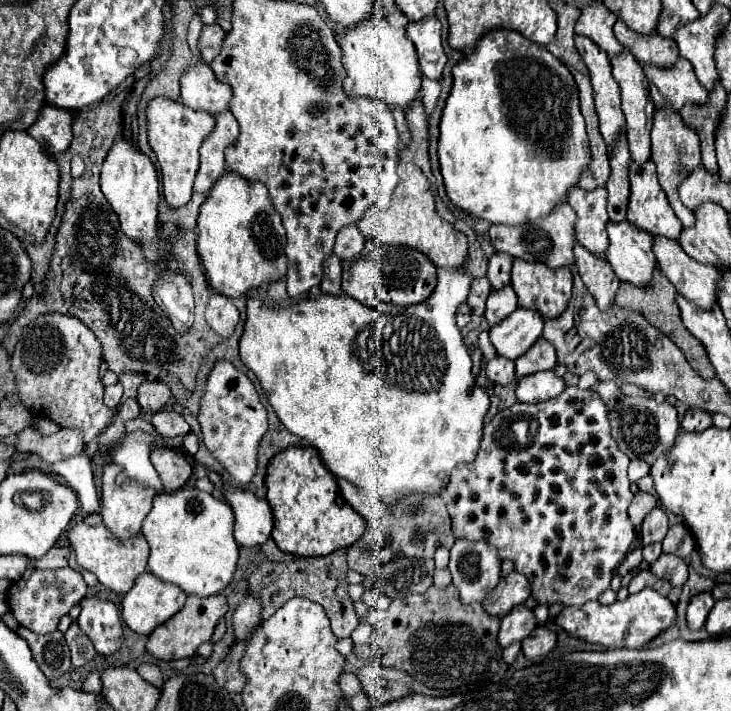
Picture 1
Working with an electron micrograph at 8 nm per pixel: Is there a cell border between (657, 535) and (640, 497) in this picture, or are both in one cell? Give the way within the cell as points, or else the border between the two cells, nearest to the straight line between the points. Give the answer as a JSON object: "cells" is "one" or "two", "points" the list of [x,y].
{"cells":"two","points":[[638,531],[641,529],[643,520],[649,515],[649,512],[651,512],[651,510],[654,510],[657,507]]}

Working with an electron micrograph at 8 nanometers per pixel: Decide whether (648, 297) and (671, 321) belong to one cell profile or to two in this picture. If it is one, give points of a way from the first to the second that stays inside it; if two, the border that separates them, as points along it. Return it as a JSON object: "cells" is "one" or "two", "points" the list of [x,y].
{"cells":"one","points":[[663,306]]}

